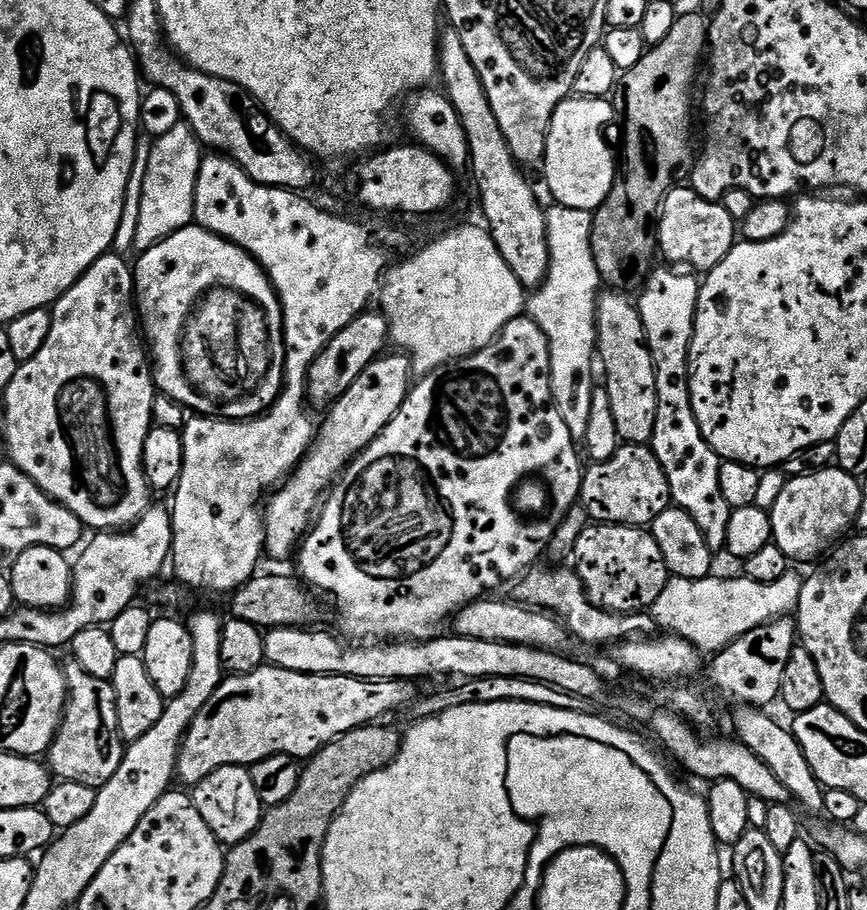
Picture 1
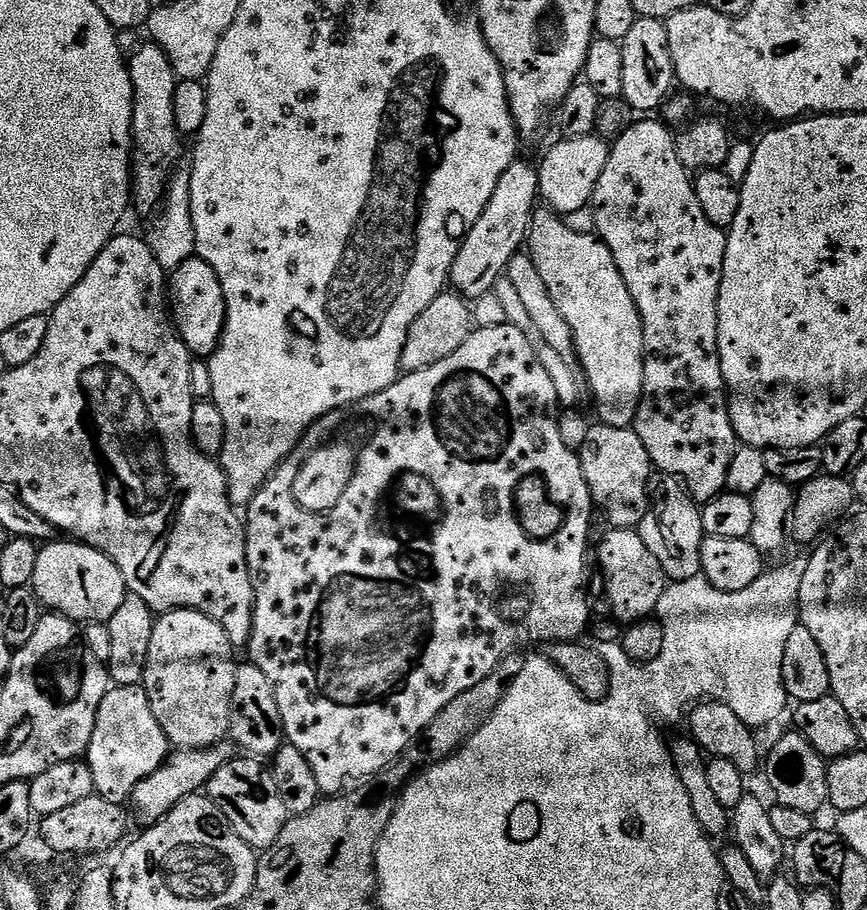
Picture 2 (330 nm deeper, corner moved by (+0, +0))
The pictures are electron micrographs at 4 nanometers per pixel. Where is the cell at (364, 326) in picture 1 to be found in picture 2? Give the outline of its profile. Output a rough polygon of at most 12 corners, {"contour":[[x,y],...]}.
{"contour":[[517,158],[464,235],[450,284],[476,301],[528,243],[540,169]]}

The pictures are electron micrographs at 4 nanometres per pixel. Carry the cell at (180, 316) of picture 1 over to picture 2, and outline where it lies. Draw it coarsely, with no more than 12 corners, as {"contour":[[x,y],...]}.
{"contour":[[187,260],[170,312],[193,357],[219,348],[228,315],[218,274]]}

